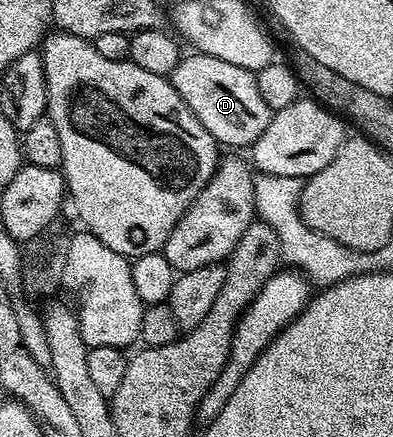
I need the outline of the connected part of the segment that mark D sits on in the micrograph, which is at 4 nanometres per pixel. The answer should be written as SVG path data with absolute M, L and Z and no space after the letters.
M204 52L191 55L185 55L178 66L174 66L170 77L174 90L196 115L198 122L210 130L217 145L229 144L232 150L247 149L262 130L266 130L273 113L258 94L256 73L242 70L242 66L233 66L231 62L222 62L222 58L214 58Z

